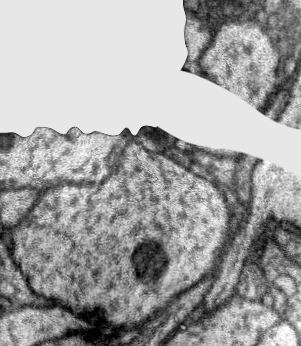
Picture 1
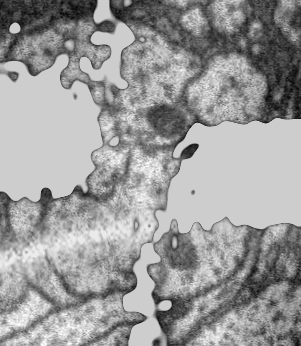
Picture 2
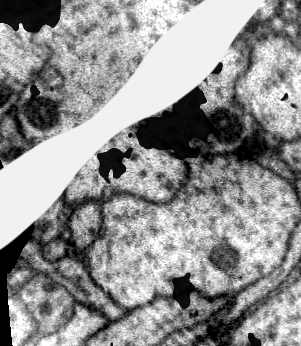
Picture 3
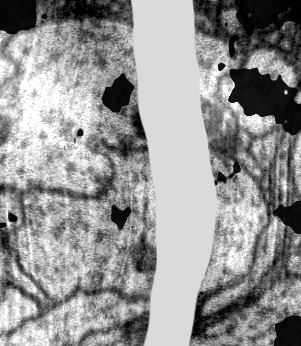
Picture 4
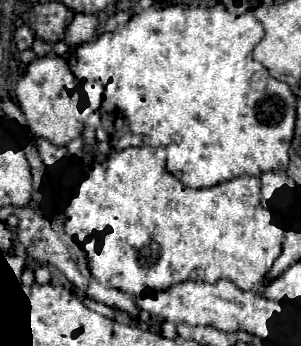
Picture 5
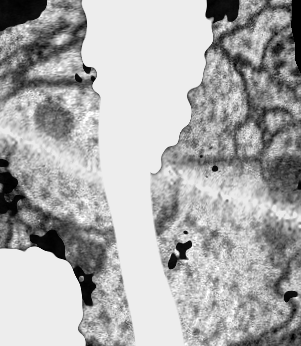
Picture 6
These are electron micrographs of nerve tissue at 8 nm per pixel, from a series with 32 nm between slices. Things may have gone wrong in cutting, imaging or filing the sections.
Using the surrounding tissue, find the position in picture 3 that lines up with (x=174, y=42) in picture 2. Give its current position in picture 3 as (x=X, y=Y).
(x=185, y=0)

